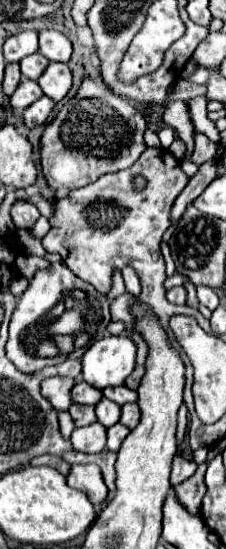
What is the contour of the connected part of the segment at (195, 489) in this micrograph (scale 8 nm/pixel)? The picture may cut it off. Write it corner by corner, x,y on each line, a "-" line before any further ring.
199,465
197,471
187,479
183,481
181,485
175,485
173,491
175,491
175,497
185,505
185,509
189,509
189,513
193,515
199,515
201,511
201,499
207,491
205,487
205,481
203,481
203,475
205,475
205,469
207,465

